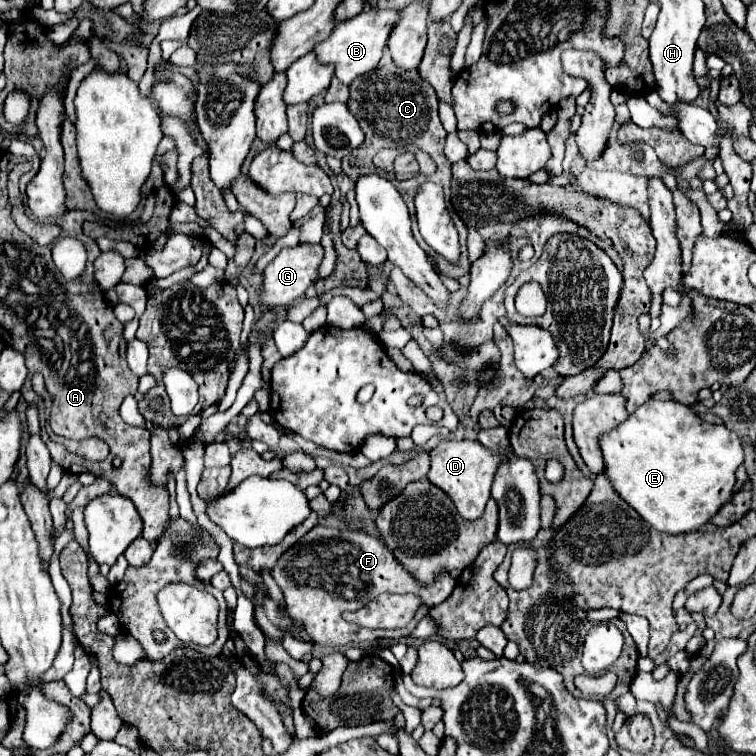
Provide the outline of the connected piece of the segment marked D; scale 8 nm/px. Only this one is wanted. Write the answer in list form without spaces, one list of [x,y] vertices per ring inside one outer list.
[[[462,440],[462,442],[440,442],[434,450],[430,450],[430,470],[426,474],[426,480],[438,486],[446,496],[454,502],[458,514],[464,520],[476,520],[482,516],[486,502],[490,500],[490,484],[494,480],[494,474],[498,470],[498,464],[502,462],[504,454],[494,454],[486,448],[482,448],[476,440]]]

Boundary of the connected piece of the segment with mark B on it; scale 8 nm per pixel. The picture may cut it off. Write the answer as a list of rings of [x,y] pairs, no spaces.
[[[378,8],[364,10],[358,16],[354,16],[352,20],[336,24],[332,34],[314,46],[314,54],[320,64],[334,66],[334,76],[340,82],[350,84],[356,76],[372,72],[378,66],[378,60],[382,56],[382,48],[386,46],[386,40],[390,36],[390,28],[394,26],[396,18],[398,18],[396,10],[378,10]]]

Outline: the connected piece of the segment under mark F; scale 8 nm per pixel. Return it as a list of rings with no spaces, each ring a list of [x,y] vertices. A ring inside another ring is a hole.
[[[314,526],[308,534],[302,536],[290,550],[286,550],[276,566],[270,570],[272,578],[280,586],[288,612],[294,620],[302,622],[302,626],[314,636],[316,644],[320,646],[358,646],[362,642],[372,642],[380,638],[402,638],[416,628],[416,624],[426,616],[426,608],[440,604],[450,596],[456,582],[450,578],[448,572],[440,572],[432,584],[418,584],[414,576],[396,560],[392,550],[382,544],[378,538],[372,538],[364,532],[350,530],[350,528],[330,528],[330,526]],[[330,582],[334,592],[322,590],[322,584]],[[390,592],[390,594],[406,594],[412,592],[420,598],[424,598],[426,606],[422,606],[416,616],[414,624],[408,628],[398,630],[370,630],[360,628],[356,624],[344,624],[342,612],[344,610],[358,610],[366,602],[374,600],[378,594]]]

